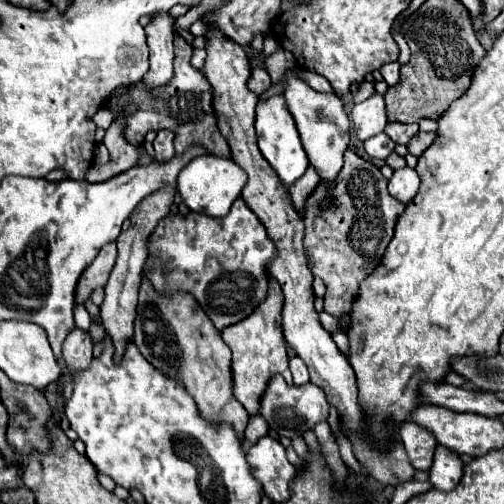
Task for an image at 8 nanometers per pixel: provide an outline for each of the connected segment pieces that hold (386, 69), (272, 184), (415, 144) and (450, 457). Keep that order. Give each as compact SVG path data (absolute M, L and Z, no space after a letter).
M398 61L386 63L380 67L380 73L388 85L396 85L400 81L400 63Z
M208 25L206 37L206 61L202 73L206 79L210 79L214 87L214 113L218 121L220 133L226 137L232 159L248 173L248 183L242 191L242 199L246 205L258 215L262 225L268 231L270 241L274 241L276 257L268 263L268 273L278 279L282 293L284 293L284 307L282 307L282 329L284 339L288 345L298 353L298 357L306 363L310 371L310 383L318 385L324 393L330 405L334 405L344 425L348 427L348 437L354 447L354 455L364 467L368 475L372 475L382 485L398 487L398 483L412 481L416 469L410 467L408 455L402 447L402 441L394 441L390 451L380 453L374 449L372 441L366 439L366 419L362 413L362 407L358 405L358 391L356 391L356 375L346 359L344 353L338 351L336 343L332 341L330 333L324 331L320 325L318 313L314 309L314 293L312 293L312 273L308 269L308 261L304 255L302 239L304 239L304 223L298 211L292 205L290 193L286 187L282 187L282 181L274 173L274 169L266 163L262 157L258 145L256 145L256 131L254 131L254 109L258 103L258 95L248 89L248 77L250 77L250 61L244 47L228 39L216 25Z
M420 131L420 133L416 133L414 139L408 143L408 153L420 157L420 155L430 147L432 141L434 141L434 133L422 133L422 131Z
M438 445L434 463L430 467L430 483L436 489L452 491L460 483L462 475L464 475L464 463L460 455L454 455L454 451Z

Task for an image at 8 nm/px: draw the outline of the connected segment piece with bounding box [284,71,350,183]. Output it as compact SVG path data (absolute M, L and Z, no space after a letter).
M292 71L286 73L286 105L288 111L296 119L296 127L304 145L304 151L308 155L308 163L312 169L316 169L320 181L332 183L342 169L344 163L344 151L350 143L350 121L344 111L344 103L338 95L332 93L318 93L312 87L308 87L304 81L300 81Z

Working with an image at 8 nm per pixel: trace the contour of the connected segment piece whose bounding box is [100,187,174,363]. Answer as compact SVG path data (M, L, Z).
M164 187L154 191L152 195L148 195L146 199L140 201L140 205L134 209L134 213L130 215L130 229L126 233L120 233L120 237L116 239L118 243L118 257L116 257L116 265L110 273L110 279L106 283L106 297L104 303L100 305L100 317L102 317L102 325L106 329L106 335L112 339L114 343L114 361L120 363L122 355L126 351L126 343L130 343L132 335L134 335L134 315L136 315L136 305L138 305L138 287L142 283L142 269L146 265L148 259L148 237L152 233L152 229L156 227L156 223L160 219L164 219L170 213L170 205L174 201L174 187Z

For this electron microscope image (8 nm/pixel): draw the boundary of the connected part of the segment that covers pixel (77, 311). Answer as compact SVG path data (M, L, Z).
M74 307L74 321L76 321L76 327L82 331L88 331L90 323L92 323L92 319L84 307Z

